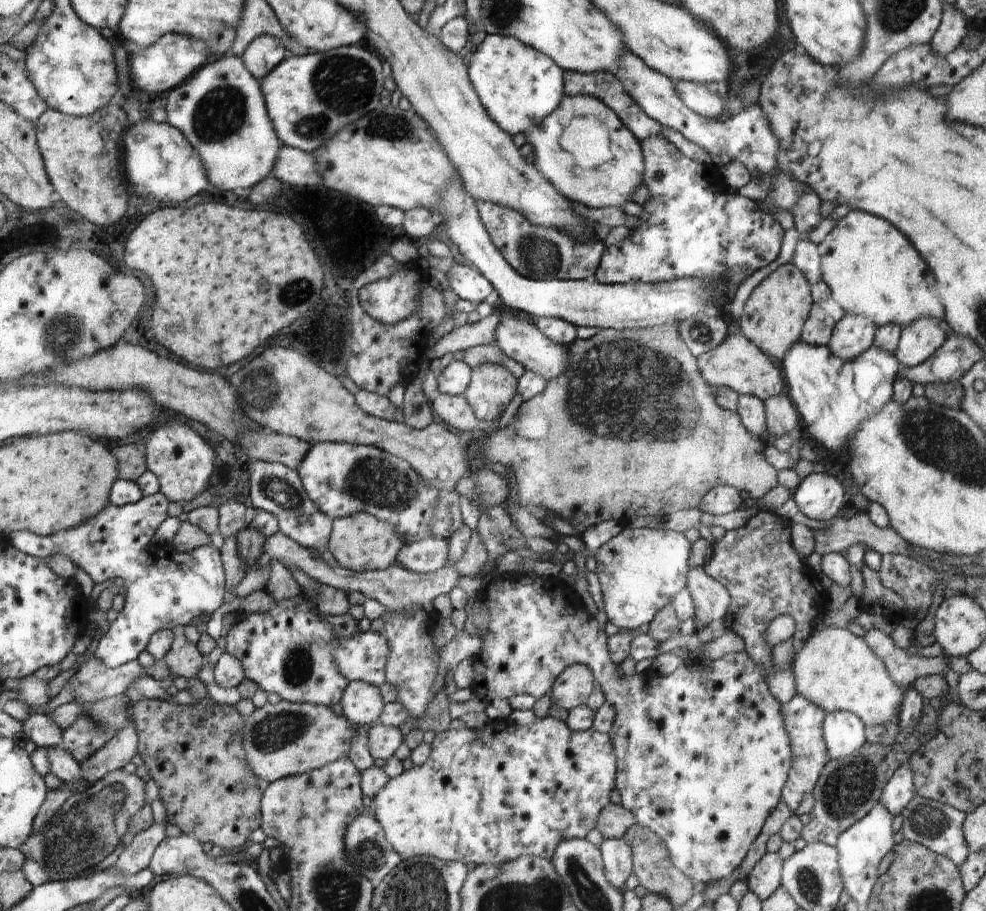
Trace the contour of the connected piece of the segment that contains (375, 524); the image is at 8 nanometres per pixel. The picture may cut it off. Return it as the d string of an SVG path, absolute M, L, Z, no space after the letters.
M360 513L357 516L333 519L327 549L342 568L362 572L388 569L395 564L403 545L396 533L396 527L372 515Z

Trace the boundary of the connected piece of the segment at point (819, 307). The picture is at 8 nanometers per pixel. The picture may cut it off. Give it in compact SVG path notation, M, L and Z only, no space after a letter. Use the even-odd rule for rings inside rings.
M822 279L811 285L811 297L812 308L802 327L800 340L816 346L828 345L834 325L846 313L832 298L829 286Z

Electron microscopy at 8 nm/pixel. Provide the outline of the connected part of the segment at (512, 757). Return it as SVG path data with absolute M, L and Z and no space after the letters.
M550 715L536 719L536 722L531 725L513 723L509 718L504 722L498 722L498 724L496 722L488 722L488 724L486 724L486 728L482 727L480 730L450 728L447 731L436 733L433 742L430 744L431 753L426 762L420 766L412 767L410 770L402 771L398 776L389 778L384 788L376 794L373 802L376 818L383 826L385 837L402 860L410 857L430 856L445 861L474 864L474 866L500 866L526 856L542 857L551 861L562 841L586 839L588 834L594 830L596 818L598 818L602 809L608 806L608 796L614 788L614 778L617 778L617 756L609 733L602 733L591 728L574 731L567 725L566 721L552 718Z

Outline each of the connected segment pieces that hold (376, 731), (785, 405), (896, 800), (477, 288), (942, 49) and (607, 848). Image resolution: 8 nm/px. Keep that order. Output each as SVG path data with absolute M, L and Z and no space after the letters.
M385 724L372 725L365 731L368 737L368 748L373 760L387 760L404 742L403 735L398 727Z
M780 394L767 398L763 403L766 430L774 438L779 438L788 432L795 436L799 427L800 415L792 400Z
M908 762L900 764L900 768L892 774L890 782L884 786L879 802L882 803L893 816L900 814L915 793L913 772L908 768Z
M454 263L446 273L450 286L456 296L462 300L480 304L488 300L486 296L492 292L492 283L476 268L466 264Z
M945 4L939 27L929 42L933 51L937 55L945 55L962 43L968 32L967 23L960 10Z
M624 837L604 839L599 846L603 869L608 882L618 890L625 890L626 878L632 872L632 847Z

